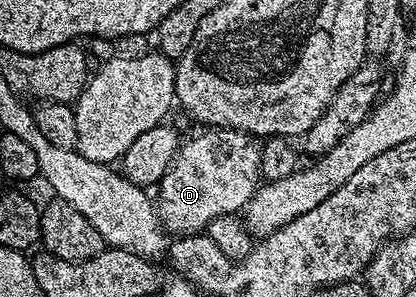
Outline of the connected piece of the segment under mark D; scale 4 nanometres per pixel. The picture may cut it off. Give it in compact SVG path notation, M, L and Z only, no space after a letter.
M212 128L204 132L180 146L170 170L157 187L160 220L164 228L175 235L200 232L217 217L240 212L259 187L260 142L244 131L231 128Z

